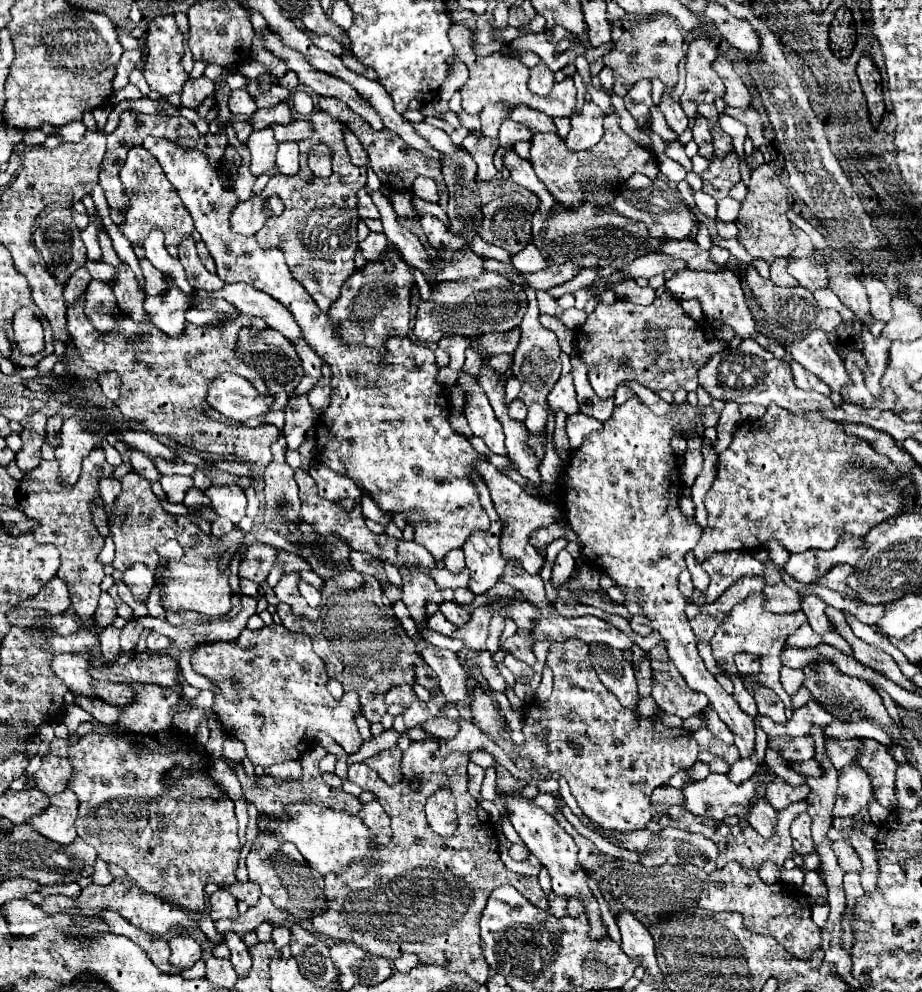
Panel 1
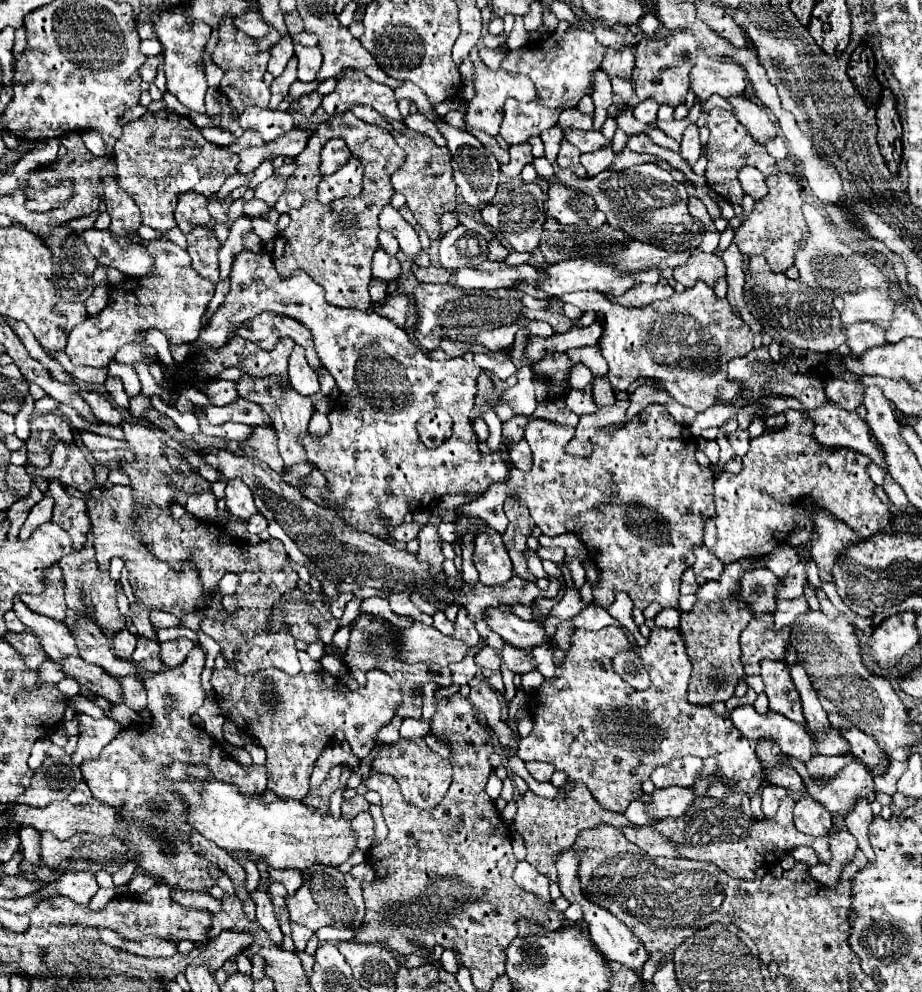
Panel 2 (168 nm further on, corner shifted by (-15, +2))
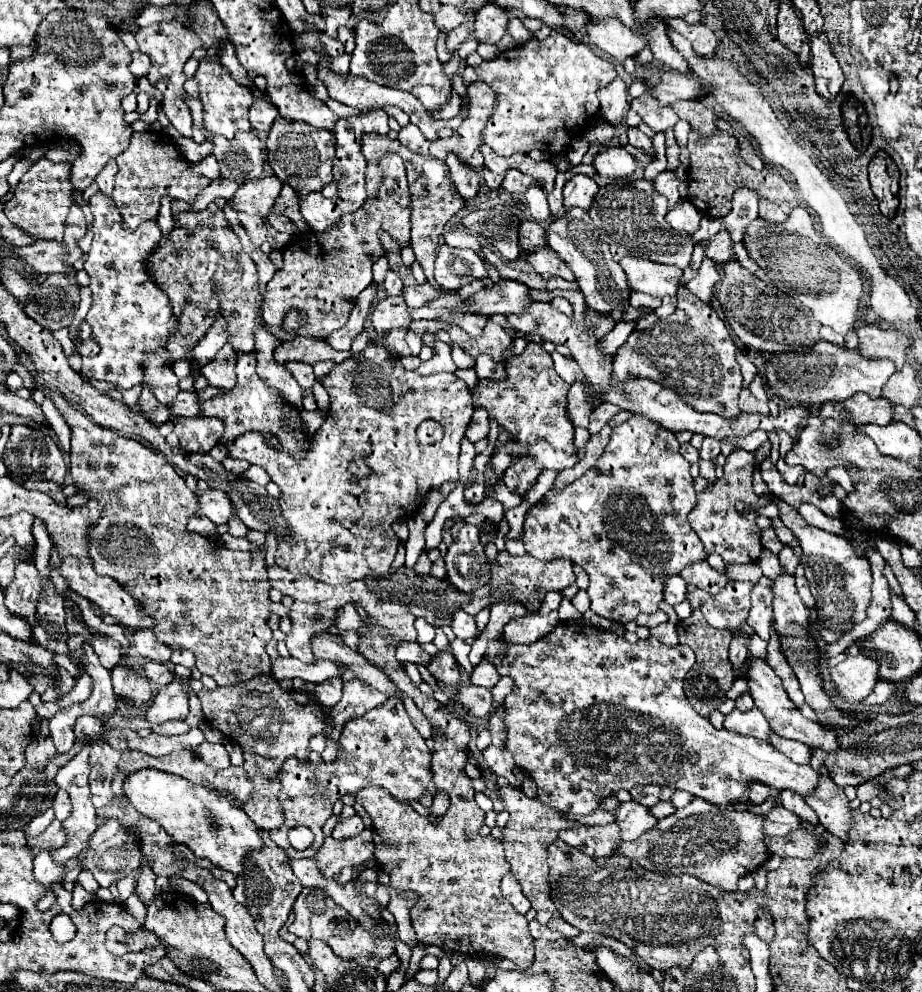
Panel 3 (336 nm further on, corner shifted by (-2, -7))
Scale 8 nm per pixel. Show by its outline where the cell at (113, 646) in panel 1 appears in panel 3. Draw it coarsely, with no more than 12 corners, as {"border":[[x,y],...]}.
{"border":[[94,634],[92,648],[112,670],[122,658],[116,640]]}

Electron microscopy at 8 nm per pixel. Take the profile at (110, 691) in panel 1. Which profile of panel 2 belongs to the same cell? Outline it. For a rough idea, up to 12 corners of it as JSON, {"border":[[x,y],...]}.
{"border":[[81,657],[59,667],[111,703],[125,701],[121,681]]}

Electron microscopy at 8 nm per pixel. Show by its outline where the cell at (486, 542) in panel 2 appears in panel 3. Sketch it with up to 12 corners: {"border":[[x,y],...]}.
{"border":[[464,524],[444,556],[464,592],[486,584],[490,562],[478,526]]}

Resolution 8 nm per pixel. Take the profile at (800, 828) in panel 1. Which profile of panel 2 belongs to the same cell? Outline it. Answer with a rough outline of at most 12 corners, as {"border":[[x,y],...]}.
{"border":[[811,795],[797,801],[795,827],[813,837],[827,835],[831,815]]}

